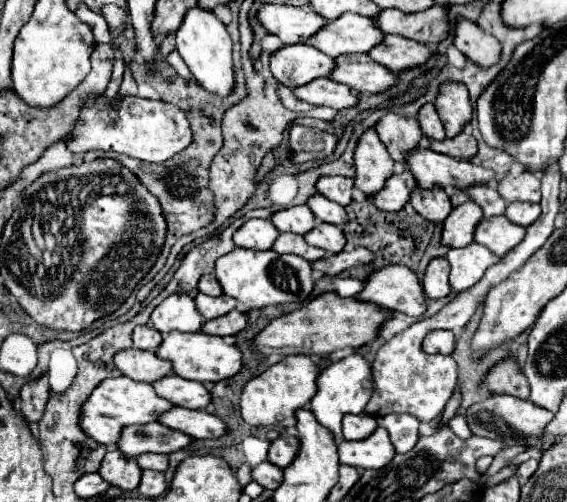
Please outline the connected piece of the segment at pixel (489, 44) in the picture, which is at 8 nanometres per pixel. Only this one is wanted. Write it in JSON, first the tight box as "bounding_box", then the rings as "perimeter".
{"bounding_box":[455,19,501,67],"perimeter":[[[467,19],[455,25],[455,47],[479,67],[493,67],[501,57],[501,43]]]}

